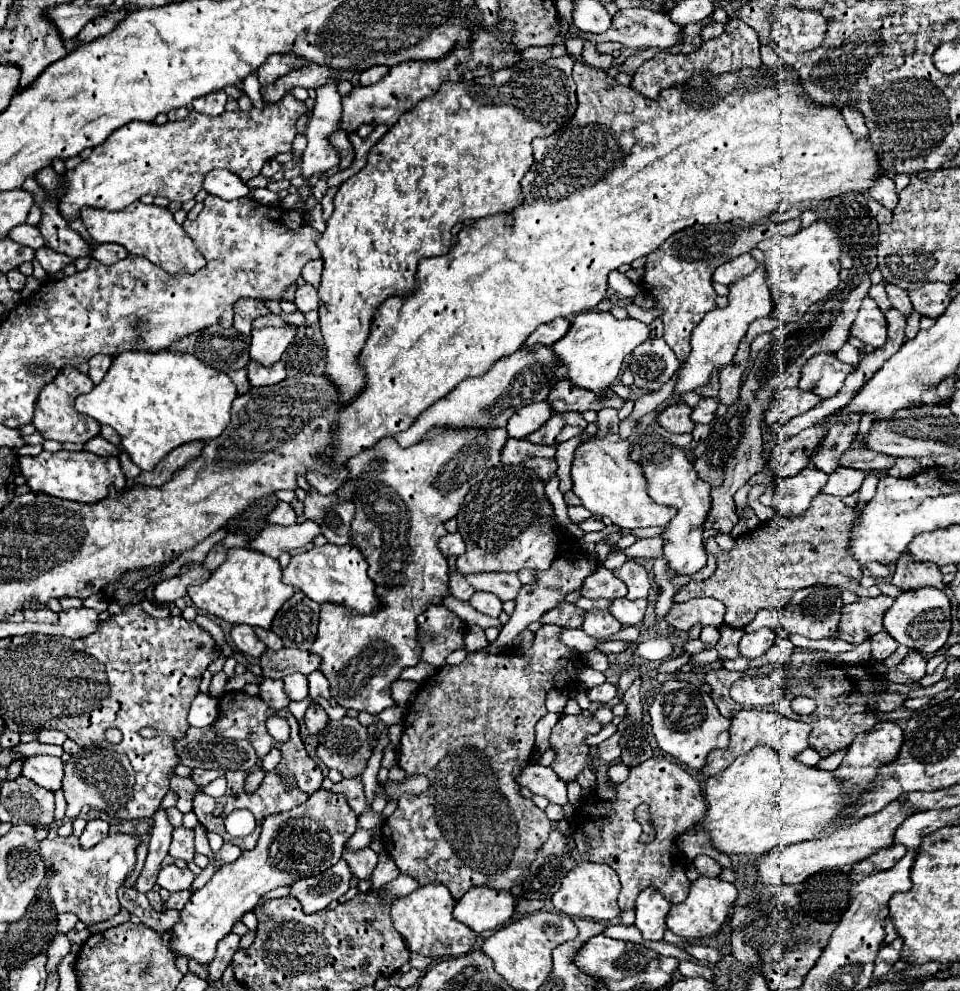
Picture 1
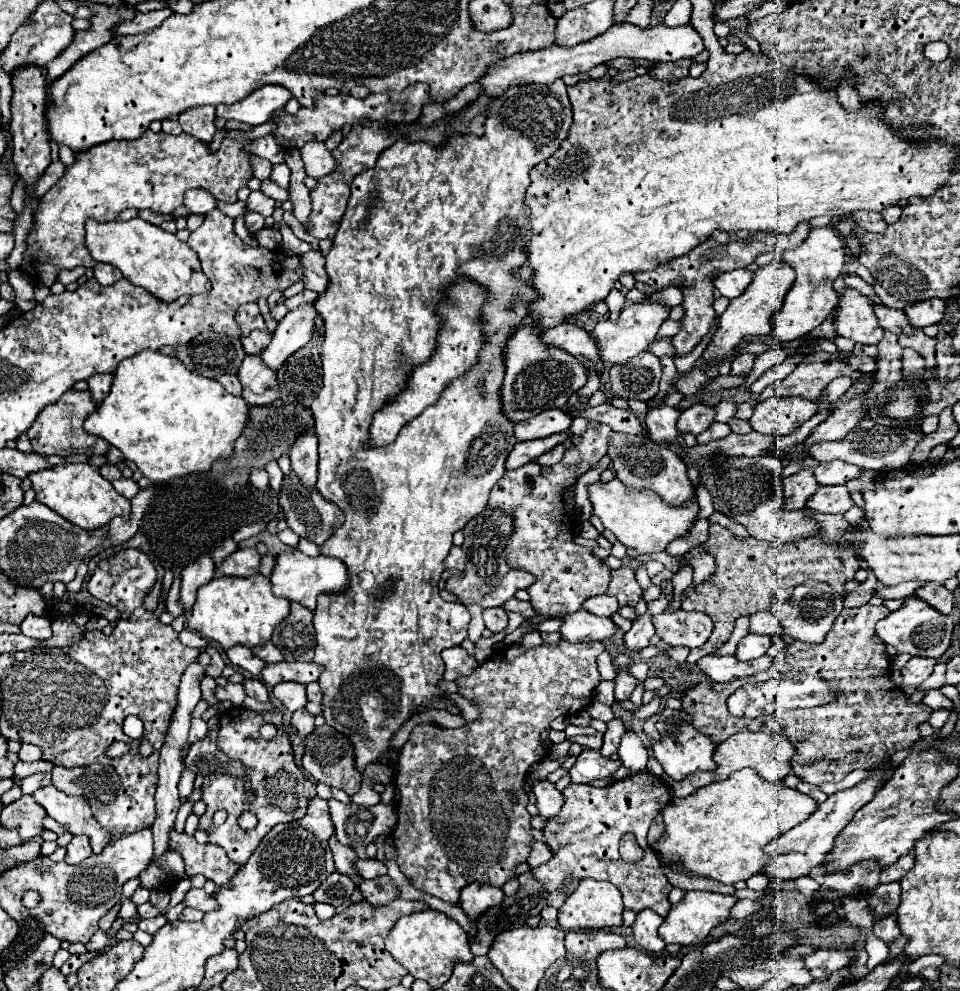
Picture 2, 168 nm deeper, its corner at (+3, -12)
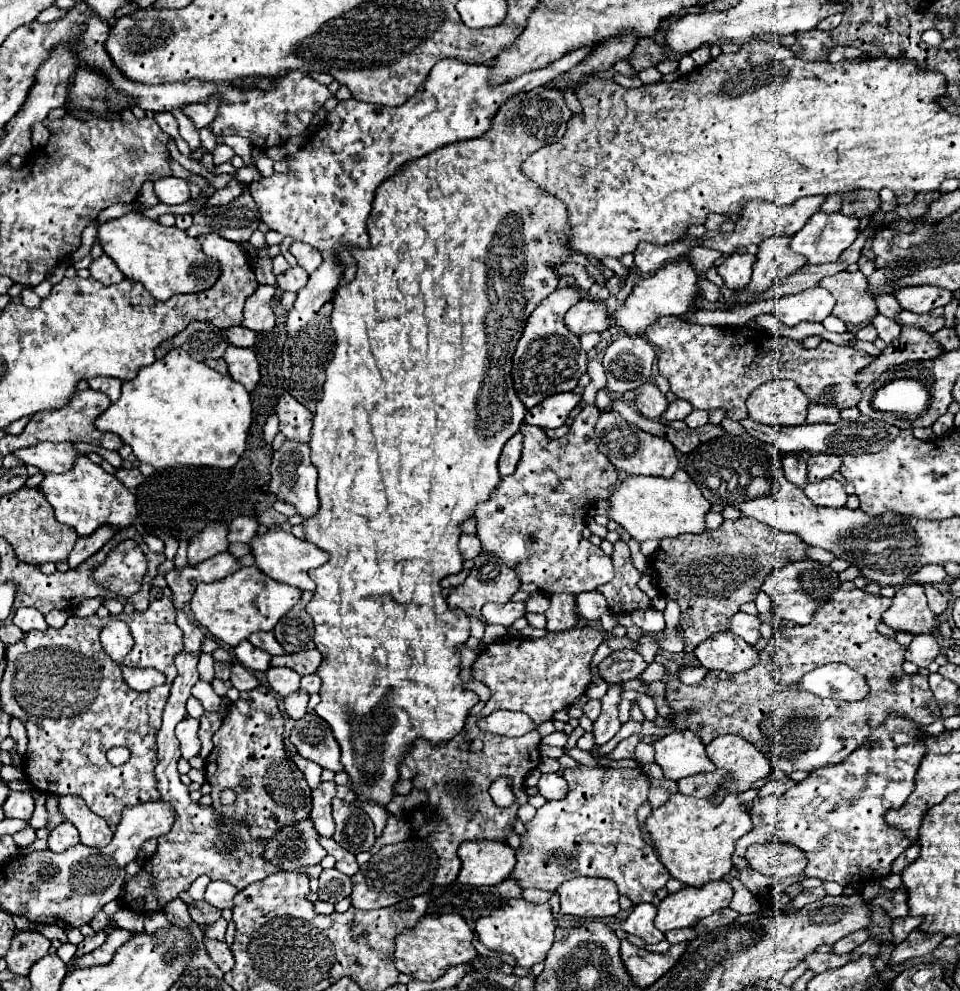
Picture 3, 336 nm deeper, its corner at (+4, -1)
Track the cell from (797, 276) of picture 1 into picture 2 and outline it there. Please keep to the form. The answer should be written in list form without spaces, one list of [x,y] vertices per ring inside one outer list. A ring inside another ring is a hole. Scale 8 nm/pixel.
[[[812,228],[808,238],[794,250],[784,252],[784,260],[796,270],[796,282],[786,294],[782,306],[772,318],[772,336],[780,342],[790,342],[806,336],[816,326],[820,326],[839,302],[838,294],[833,289],[834,280],[842,274],[846,252],[844,242],[838,238],[834,228]]]

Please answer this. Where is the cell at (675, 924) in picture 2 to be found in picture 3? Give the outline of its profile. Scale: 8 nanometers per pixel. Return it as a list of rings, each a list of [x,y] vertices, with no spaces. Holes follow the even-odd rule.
[[[725,879],[707,883],[703,887],[685,885],[683,889],[667,895],[659,903],[655,927],[663,933],[681,927],[693,927],[717,909],[729,907],[731,897],[733,889]]]

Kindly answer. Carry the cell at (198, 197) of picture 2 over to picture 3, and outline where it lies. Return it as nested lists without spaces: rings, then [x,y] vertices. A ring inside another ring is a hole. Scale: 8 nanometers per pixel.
[[[165,177],[165,179],[157,181],[155,183],[155,193],[157,193],[159,201],[167,203],[167,205],[181,205],[181,203],[191,199],[189,181],[179,179],[179,177]]]

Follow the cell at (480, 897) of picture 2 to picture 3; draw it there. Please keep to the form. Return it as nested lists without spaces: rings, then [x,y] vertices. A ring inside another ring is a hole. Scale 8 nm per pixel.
[[[465,841],[459,845],[463,861],[457,877],[463,885],[497,885],[509,877],[515,865],[515,849],[497,841]]]

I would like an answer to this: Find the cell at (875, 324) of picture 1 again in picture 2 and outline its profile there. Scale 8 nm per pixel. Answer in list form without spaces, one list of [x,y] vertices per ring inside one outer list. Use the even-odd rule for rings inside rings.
[[[846,288],[840,294],[834,328],[838,336],[850,338],[856,344],[878,344],[884,336],[874,312],[874,304],[854,288]]]

